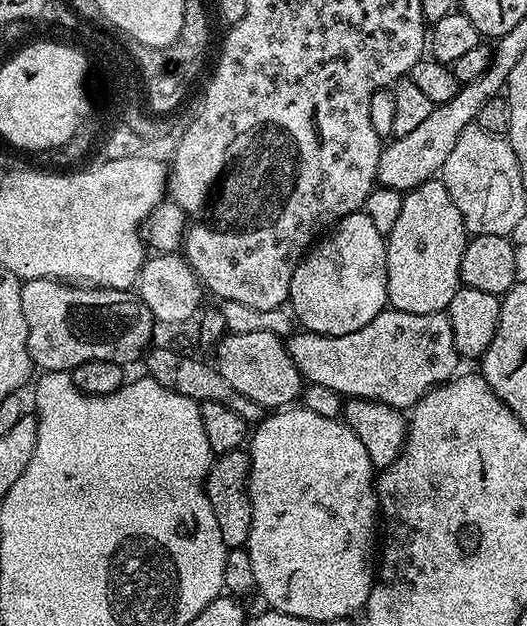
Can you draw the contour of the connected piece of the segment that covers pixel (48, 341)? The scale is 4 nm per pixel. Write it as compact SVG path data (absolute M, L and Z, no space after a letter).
M28 279L22 284L20 305L24 305L24 321L28 321L30 362L42 373L73 372L84 361L139 362L151 346L156 328L154 314L133 290Z

